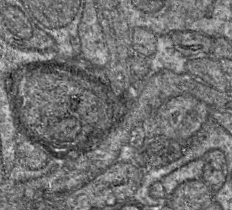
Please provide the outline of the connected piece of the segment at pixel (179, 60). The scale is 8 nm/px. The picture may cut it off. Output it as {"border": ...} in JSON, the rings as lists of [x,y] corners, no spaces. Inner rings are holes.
{"border":[[[171,35],[156,36],[156,52],[152,56],[147,57],[149,64],[147,78],[153,76],[162,69],[168,69],[176,74],[186,73],[186,63],[188,59],[175,49]]]}

